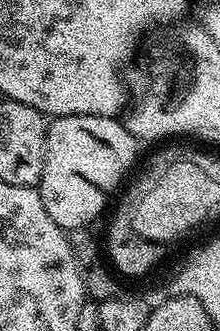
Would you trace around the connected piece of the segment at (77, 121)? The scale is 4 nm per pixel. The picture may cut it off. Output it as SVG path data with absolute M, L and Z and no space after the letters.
M62 115L49 123L45 164L39 190L51 221L68 233L88 228L105 211L109 194L120 185L137 159L139 140L120 118Z

